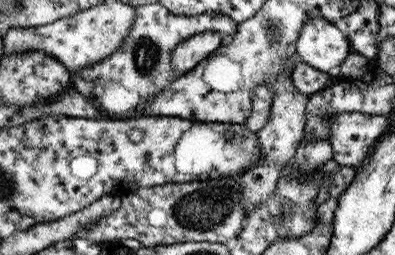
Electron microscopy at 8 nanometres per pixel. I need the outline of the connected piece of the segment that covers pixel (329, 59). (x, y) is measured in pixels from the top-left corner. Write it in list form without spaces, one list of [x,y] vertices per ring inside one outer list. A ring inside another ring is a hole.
[[[322,17],[308,19],[299,34],[296,50],[316,70],[334,72],[352,52],[348,37]]]

